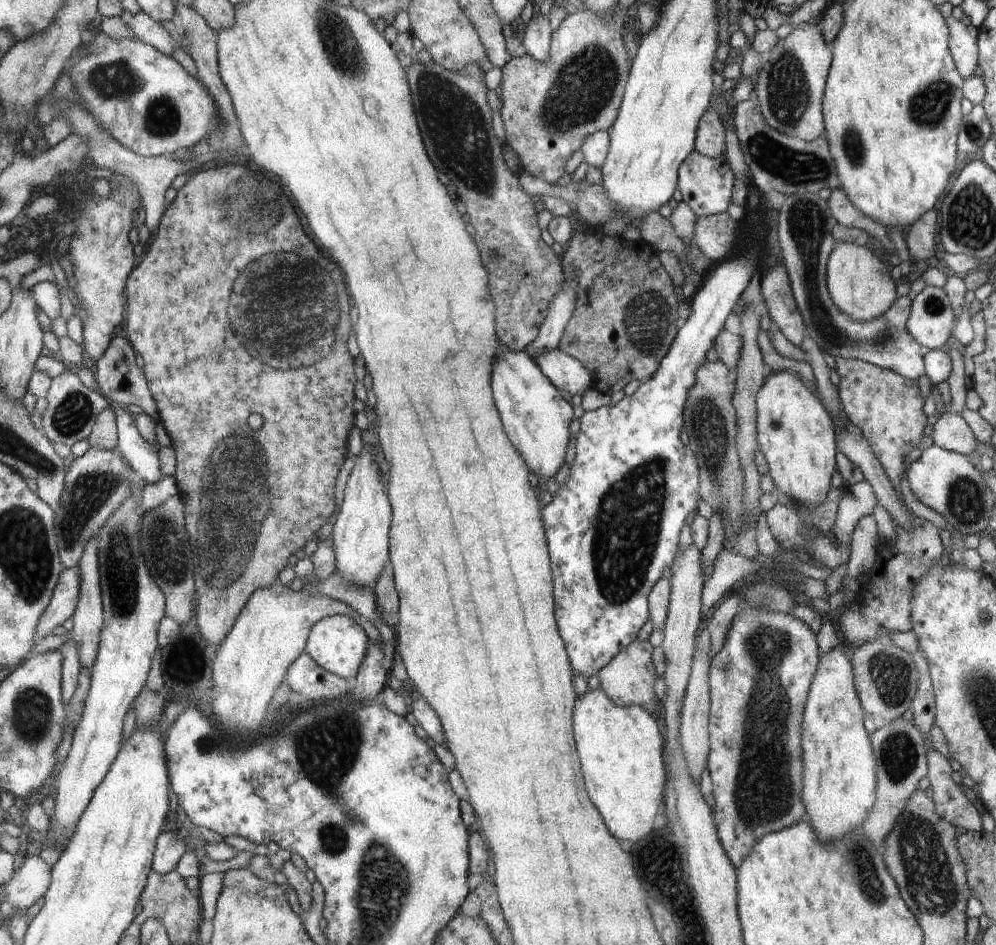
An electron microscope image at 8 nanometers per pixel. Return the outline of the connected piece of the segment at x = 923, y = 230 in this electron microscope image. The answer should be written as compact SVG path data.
M936 211L922 213L904 233L911 258L929 259L934 256L934 234L938 231Z

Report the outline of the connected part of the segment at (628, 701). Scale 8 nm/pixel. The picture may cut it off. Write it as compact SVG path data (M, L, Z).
M636 639L626 648L623 648L598 674L600 680L599 688L606 696L613 700L615 705L628 707L629 705L640 705L644 708L654 708L654 704L661 701L654 693L654 684L656 684L656 669L652 663L653 647L650 641L641 641Z

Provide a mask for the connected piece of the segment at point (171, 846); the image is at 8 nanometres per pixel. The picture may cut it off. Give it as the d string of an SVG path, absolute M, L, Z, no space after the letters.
M162 831L155 844L152 870L162 874L174 871L182 855L190 848L183 832Z

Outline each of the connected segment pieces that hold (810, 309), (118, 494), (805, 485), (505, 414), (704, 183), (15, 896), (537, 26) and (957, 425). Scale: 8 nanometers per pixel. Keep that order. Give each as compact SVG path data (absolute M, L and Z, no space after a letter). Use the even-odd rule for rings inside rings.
M796 193L786 197L786 201L779 211L778 236L780 248L782 249L781 259L791 282L792 294L796 301L798 312L804 319L807 336L814 340L822 352L828 353L834 358L858 359L871 365L878 365L879 367L893 370L908 380L918 382L918 378L926 374L923 356L920 355L921 346L907 331L907 318L911 307L910 297L896 297L893 305L882 316L871 320L869 323L853 321L848 316L843 315L832 302L826 282L826 271L827 260L836 246L836 241L831 233L836 223L836 219L831 215L828 203L822 200L819 195L812 193Z
M88 449L86 453L77 458L70 458L66 464L65 475L63 478L63 487L61 494L61 507L55 512L54 526L55 526L55 539L58 545L59 559L65 568L76 567L81 559L84 547L86 543L89 542L100 530L101 526L107 521L107 518L123 503L126 498L127 492L129 491L129 480L134 479L134 470L127 464L127 462L121 458L119 455L114 455L112 451L107 451L106 449Z
M789 371L777 374L768 372L764 386L758 391L756 404L758 448L765 456L770 478L774 481L774 493L794 508L802 508L810 514L826 500L830 492L830 480L836 470L835 454L838 450L831 416L808 386Z
M501 350L493 368L491 387L506 436L531 472L537 494L542 500L546 500L548 491L544 484L555 480L556 473L566 463L566 448L573 441L570 438L573 407L560 395L560 391L544 376L525 350Z
M696 150L682 161L677 172L677 186L682 194L682 201L690 206L697 217L726 213L732 198L734 179L735 174L725 157L711 159Z
M40 855L27 858L4 886L6 902L16 911L29 910L36 900L46 894L51 883L51 872L52 867Z
M542 13L533 15L525 30L522 43L526 54L533 56L537 61L544 62L549 55L553 30L549 17Z
M942 413L930 422L928 433L934 445L954 451L969 458L974 454L979 441L959 413Z

